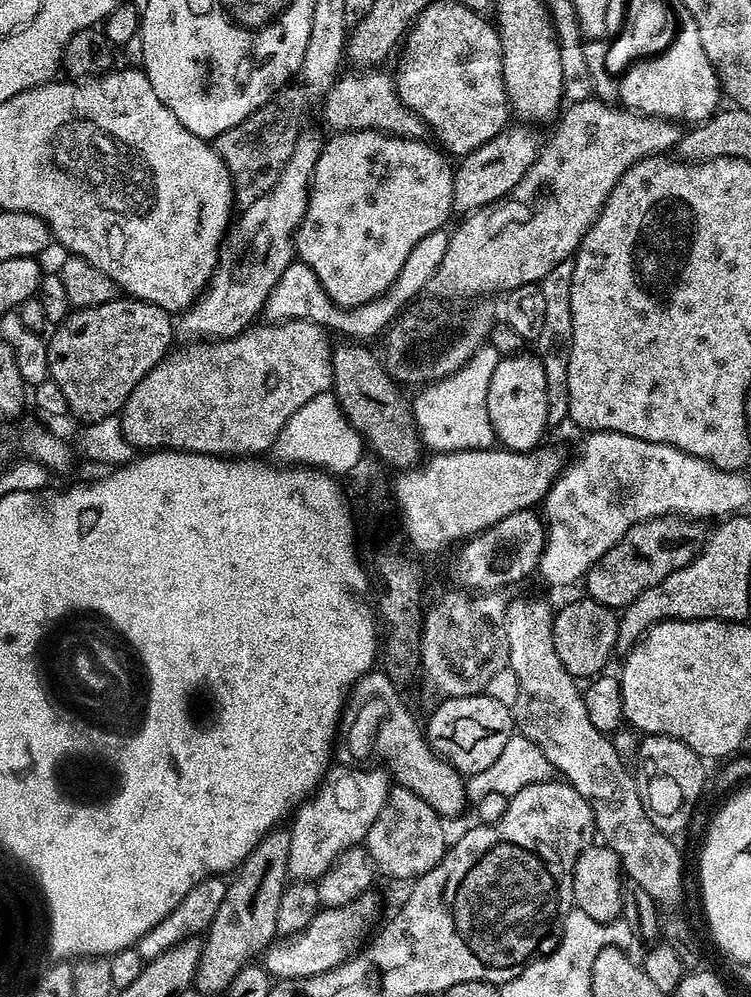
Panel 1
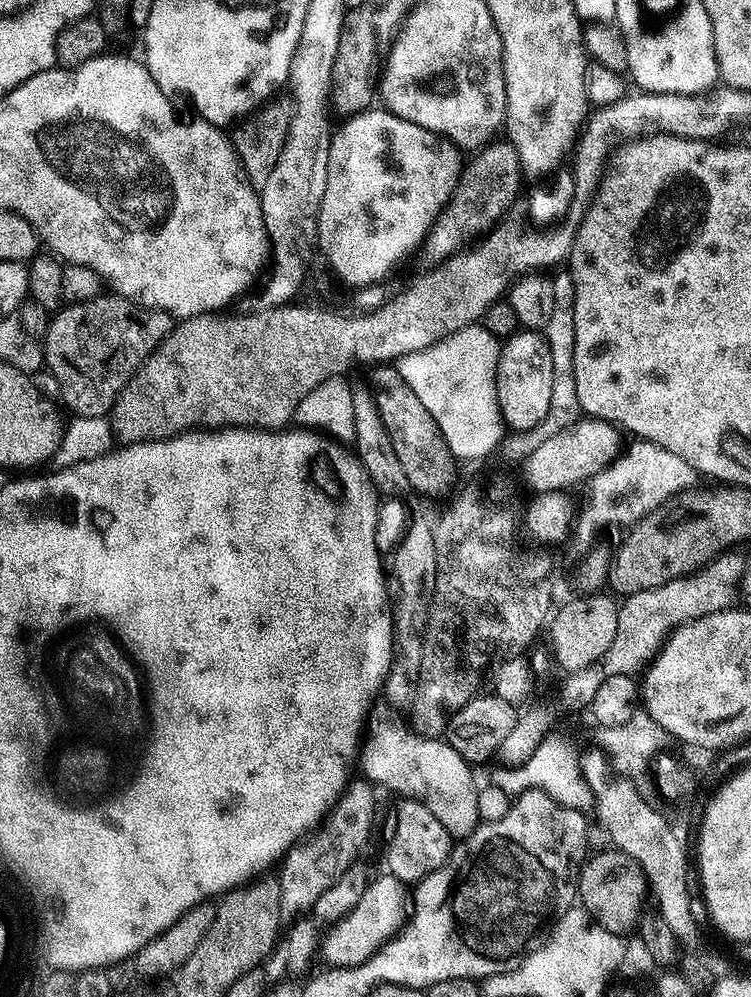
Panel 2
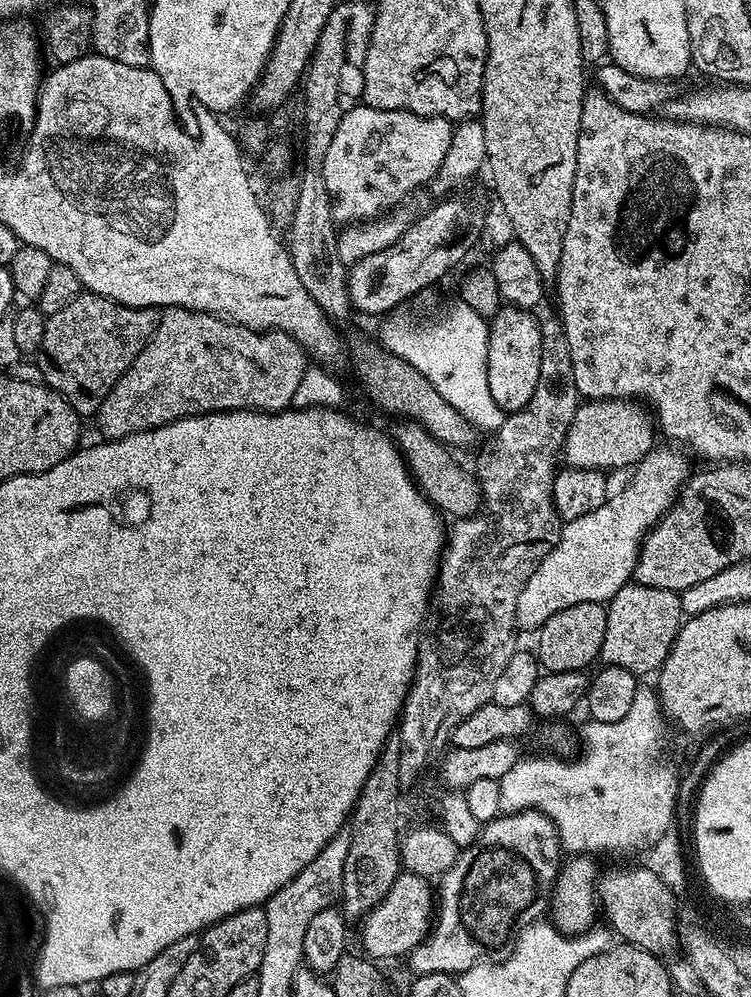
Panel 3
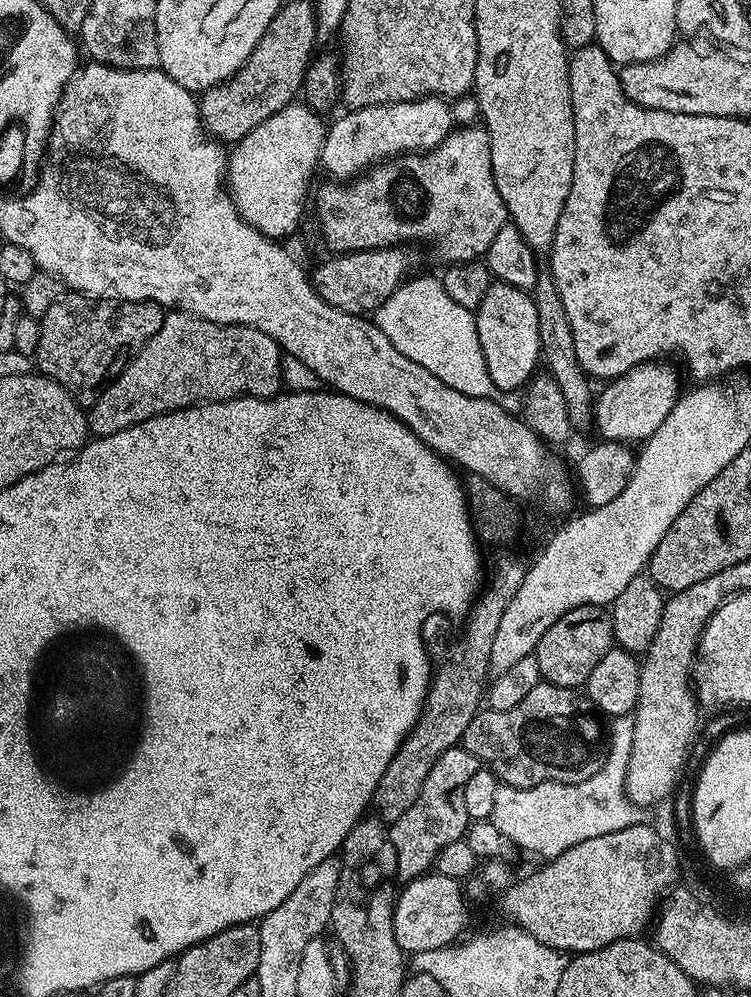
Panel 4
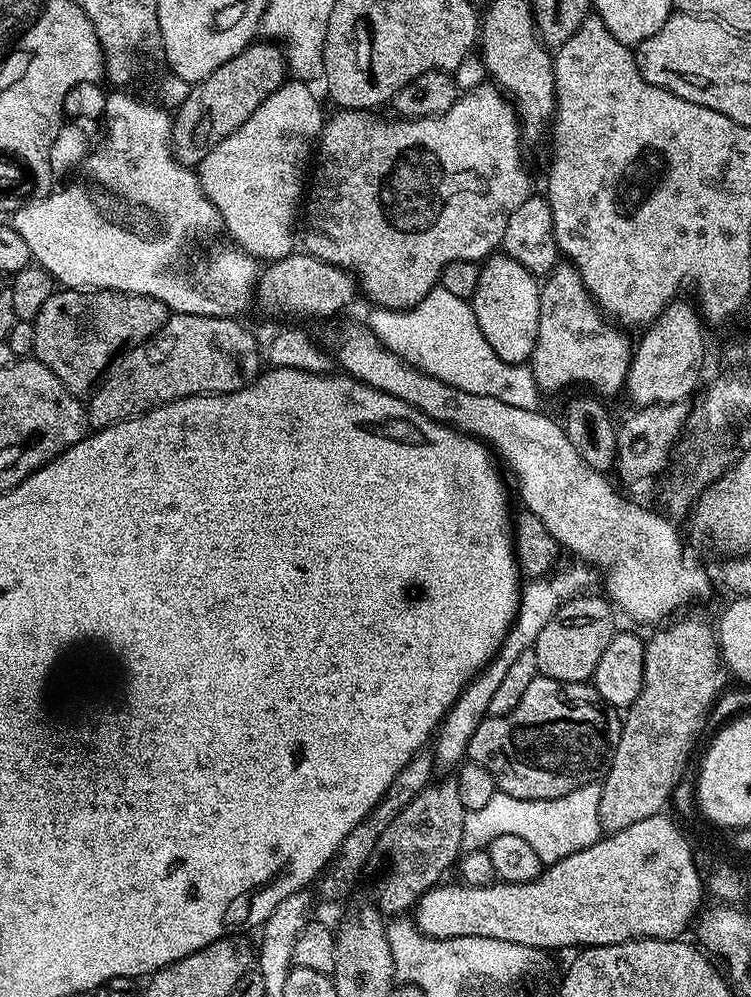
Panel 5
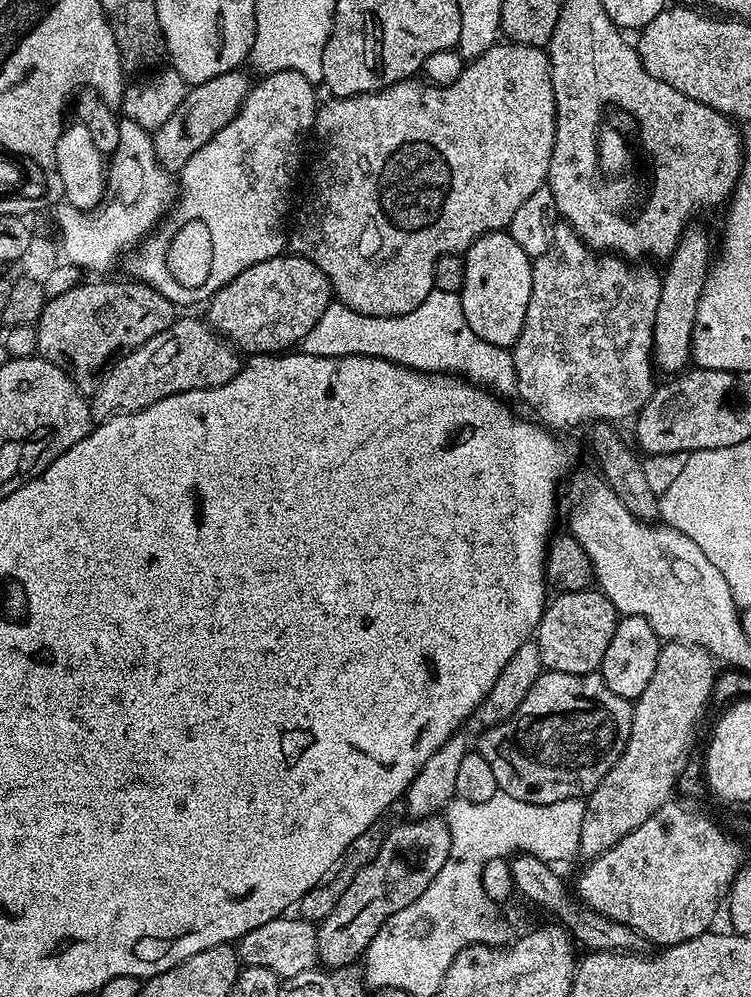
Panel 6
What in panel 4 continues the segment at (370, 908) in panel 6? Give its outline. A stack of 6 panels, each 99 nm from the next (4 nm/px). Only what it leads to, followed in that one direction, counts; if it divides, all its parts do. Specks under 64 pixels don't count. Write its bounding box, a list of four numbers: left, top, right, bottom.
[390,746,481,878]

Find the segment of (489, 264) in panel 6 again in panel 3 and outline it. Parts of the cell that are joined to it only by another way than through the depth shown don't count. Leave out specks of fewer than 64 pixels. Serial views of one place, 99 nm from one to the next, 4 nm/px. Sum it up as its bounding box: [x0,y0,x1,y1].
[488,306,542,414]

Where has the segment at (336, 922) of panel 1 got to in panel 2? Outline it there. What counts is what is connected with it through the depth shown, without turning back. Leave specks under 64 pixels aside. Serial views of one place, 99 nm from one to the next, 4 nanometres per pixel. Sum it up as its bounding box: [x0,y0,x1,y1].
[322,874,410,968]

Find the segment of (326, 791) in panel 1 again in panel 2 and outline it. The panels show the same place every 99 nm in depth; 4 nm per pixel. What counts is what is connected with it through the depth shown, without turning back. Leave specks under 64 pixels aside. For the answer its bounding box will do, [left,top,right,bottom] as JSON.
[278,778,376,917]

